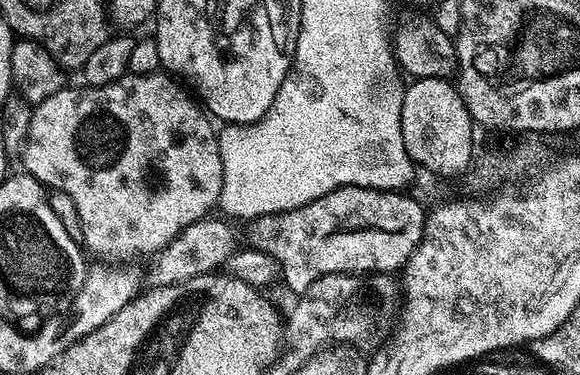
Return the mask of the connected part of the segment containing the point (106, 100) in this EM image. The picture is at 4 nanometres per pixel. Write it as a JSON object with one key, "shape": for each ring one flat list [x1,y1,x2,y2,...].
{"shape":[[164,71,134,73,122,76,114,83,79,88,65,87,59,89,54,95,50,95,50,99,34,106,22,160,23,172,29,173,34,179,38,179,41,185,49,190,61,189,66,191,66,195,70,195,70,199,74,199,74,207,78,210,78,223,80,224,78,237,83,248,89,254,92,252,94,256,101,257,104,260,101,262,104,263,132,261,135,257,151,258,159,253,162,247,166,247,166,243,173,241,186,227,190,227,190,223,204,220,217,208,222,191,222,157,217,130,215,128,212,130,213,122,203,108,197,107,195,109,192,106,193,98,190,96,189,90,175,76]]}

